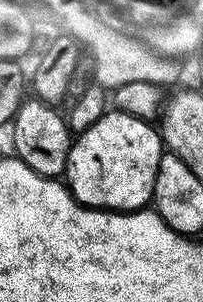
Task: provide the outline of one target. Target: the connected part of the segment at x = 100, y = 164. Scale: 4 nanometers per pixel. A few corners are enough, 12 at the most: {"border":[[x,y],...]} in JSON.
{"border":[[108,111],[73,138],[80,205],[151,204],[163,152],[151,122]]}

